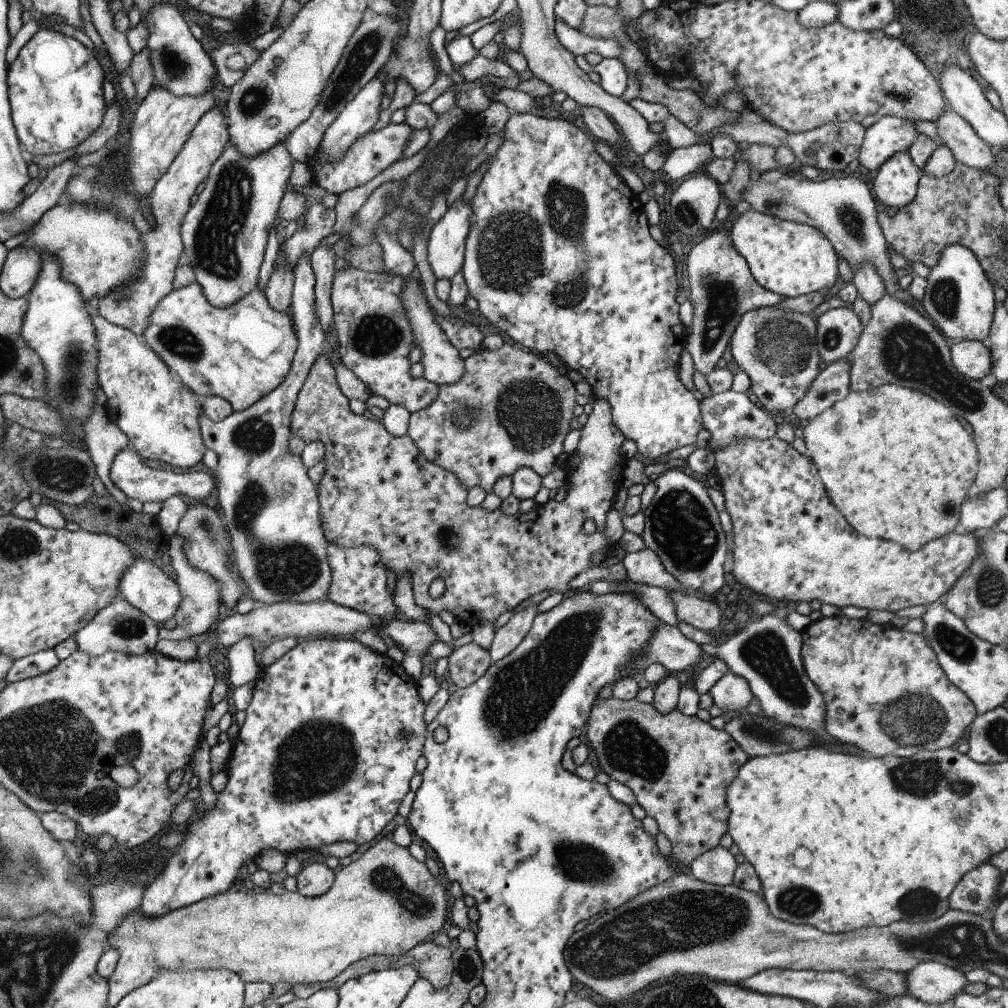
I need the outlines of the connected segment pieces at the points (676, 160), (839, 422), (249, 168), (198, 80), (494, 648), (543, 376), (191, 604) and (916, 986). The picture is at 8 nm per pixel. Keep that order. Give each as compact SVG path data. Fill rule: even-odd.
M710 143L695 144L672 150L661 168L672 179L703 170L711 159L715 159Z
M895 384L882 385L866 391L851 390L842 400L830 405L825 412L804 422L803 430L802 438L806 445L806 454L814 461L832 504L844 515L850 526L860 534L866 534L870 538L878 536L878 538L884 538L884 540L892 540L905 551L916 552L919 548L924 547L926 543L950 534L955 530L956 524L960 522L961 506L972 492L972 486L977 477L979 454L973 435L966 432L952 410L944 403L918 389Z
M284 141L259 155L247 157L236 145L229 143L213 164L204 191L187 213L182 228L185 245L183 261L194 269L197 282L203 286L207 299L216 307L227 307L244 299L257 288L260 265L264 260L270 230L278 214L280 200L288 191L288 178L292 174L294 158Z
M158 4L156 7L154 7L151 12L148 14L142 15L141 21L149 28L149 31L151 32L151 35L149 36L147 46L148 48L151 48L151 57L153 58L153 73L154 73L154 87L159 86L162 88L170 89L175 95L194 95L194 96L200 96L203 95L204 92L212 90L214 87L214 79L212 76L214 76L214 64L212 64L212 59L206 52L205 48L202 47L202 43L200 43L199 40L197 40L190 31L190 24L186 23L184 21L184 17L170 4Z
M532 606L515 616L512 615L504 627L495 633L488 652L491 662L498 662L510 654L526 638L536 616L537 606Z
M511 340L505 342L503 346L495 351L487 350L480 347L474 354L465 359L466 372L462 380L451 385L439 385L439 393L436 400L430 406L422 410L412 413L409 418L408 436L414 440L419 451L429 460L439 464L442 468L453 472L470 490L472 487L482 487L486 492L492 492L495 480L498 477L508 475L512 476L517 468L530 467L533 468L541 477L546 476L554 466L554 461L563 453L563 442L566 434L571 430L570 422L572 422L574 406L576 406L576 389L575 384L566 374L560 374L556 367L552 366L530 352L524 350Z
M174 533L168 541L168 552L171 556L174 570L176 570L178 575L176 582L181 588L183 602L174 618L177 622L177 627L174 630L168 630L163 626L160 627L158 638L159 640L168 639L177 641L204 634L204 632L215 624L218 616L220 616L220 612L224 610L221 608L221 598L219 597L221 593L219 582L209 572L201 571L199 568L189 565L189 560L184 550L183 538L178 533Z
M936 961L920 963L904 974L909 994L931 1005L941 1005L961 995L964 993L964 986L969 983L964 971Z

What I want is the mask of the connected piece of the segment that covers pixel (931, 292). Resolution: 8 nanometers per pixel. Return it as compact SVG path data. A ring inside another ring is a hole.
M956 243L943 248L937 263L930 267L921 302L927 318L948 340L983 342L991 331L996 308L994 300L994 286L978 257L969 248Z

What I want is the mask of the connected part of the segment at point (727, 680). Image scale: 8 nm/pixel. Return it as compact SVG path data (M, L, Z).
M732 671L723 675L709 690L714 702L724 712L746 709L754 698L748 681Z

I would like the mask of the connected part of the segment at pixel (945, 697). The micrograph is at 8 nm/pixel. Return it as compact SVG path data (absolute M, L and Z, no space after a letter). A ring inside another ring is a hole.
M842 613L832 617L811 622L806 629L801 632L803 638L801 657L806 674L812 679L817 689L822 693L823 699L827 704L826 728L828 734L838 739L842 743L855 745L865 750L872 757L897 756L909 757L916 754L919 750L935 751L944 747L951 747L956 744L960 737L977 717L977 710L974 703L946 676L938 662L934 649L929 645L927 638L922 633L908 632L892 626L878 626L868 622L868 632L866 632L866 620L848 620Z

